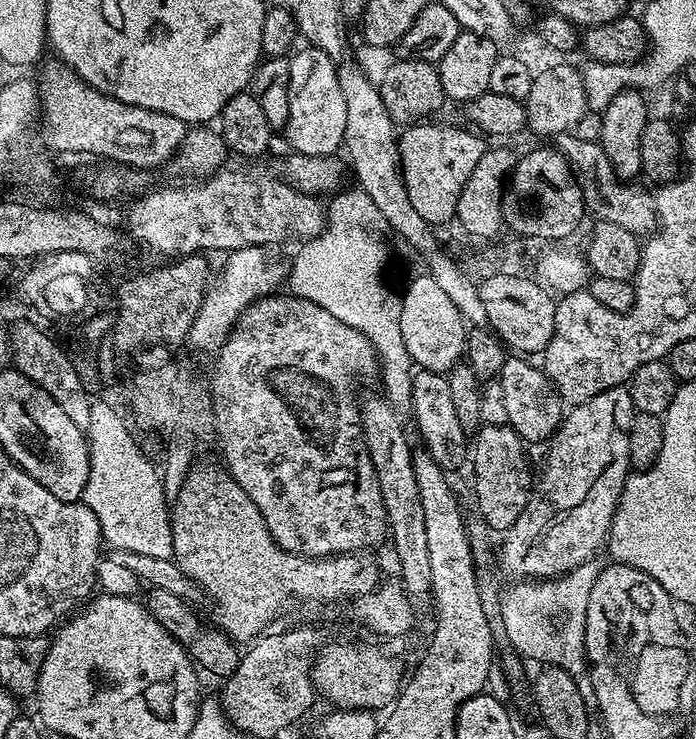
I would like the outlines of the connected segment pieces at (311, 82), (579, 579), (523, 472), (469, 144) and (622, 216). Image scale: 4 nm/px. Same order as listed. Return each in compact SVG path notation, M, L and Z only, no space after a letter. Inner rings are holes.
M304 46L301 52L295 52L288 60L290 114L282 129L283 135L288 135L293 153L301 156L336 156L341 151L346 130L346 98L342 94L342 86L338 86L337 61L311 46Z
M589 562L572 572L555 578L528 578L516 582L500 604L500 620L504 623L507 642L521 657L544 660L545 665L571 672L586 666L584 650L584 619L588 595L596 580L597 565Z
M485 424L476 429L470 440L470 468L472 480L476 483L476 508L480 516L497 534L507 532L509 526L522 514L534 484L534 472L528 469L528 456L524 453L526 442L507 424Z
M417 122L399 133L400 161L406 194L410 194L414 210L418 210L418 214L422 214L428 224L451 225L456 219L462 186L466 186L470 174L474 174L474 166L478 166L478 158L482 158L486 140L483 135L470 130L466 132L462 128L451 128L448 124L430 123L434 122Z
M563 132L555 137L554 146L572 167L572 173L575 174L578 186L582 190L585 209L591 215L593 212L596 220L617 223L637 236L651 233L655 229L658 221L653 193L639 188L639 183L621 180L599 142L580 141L572 132Z

